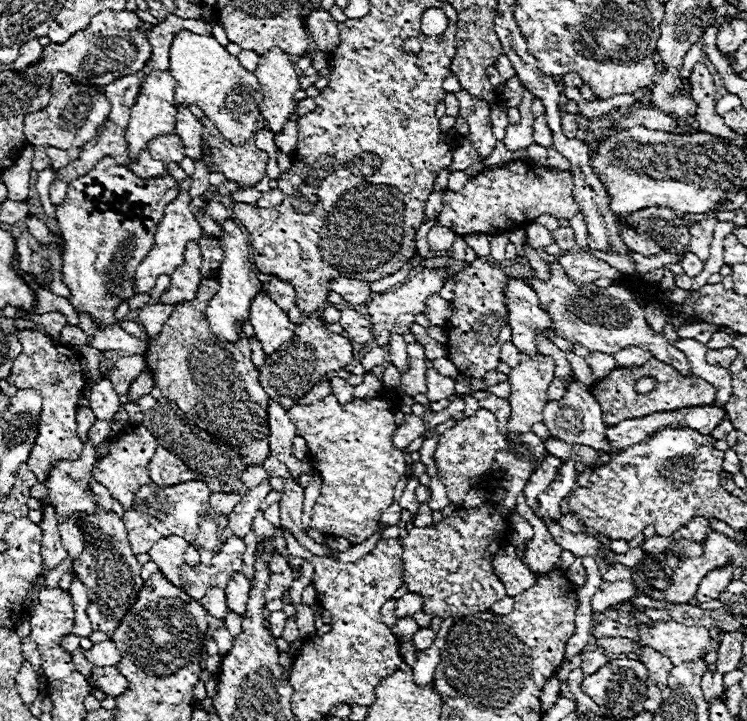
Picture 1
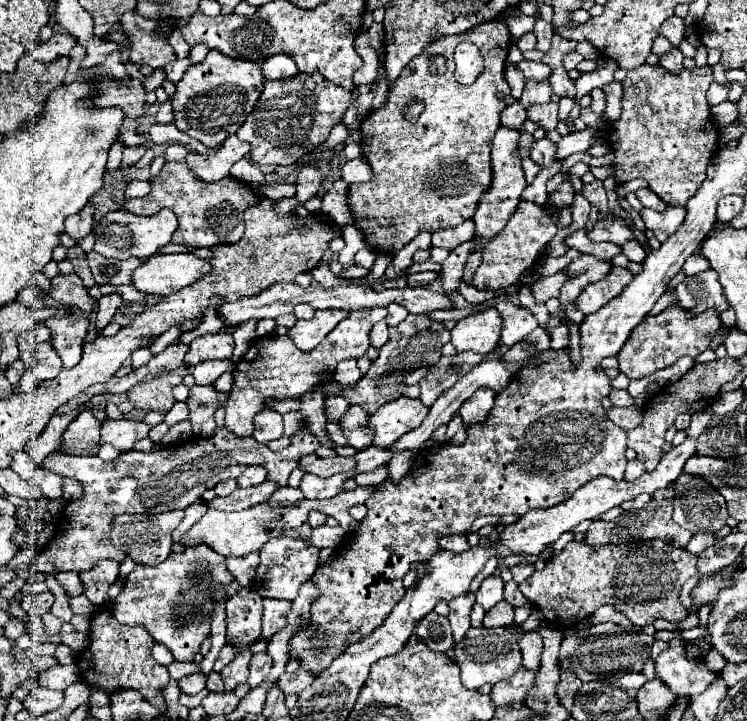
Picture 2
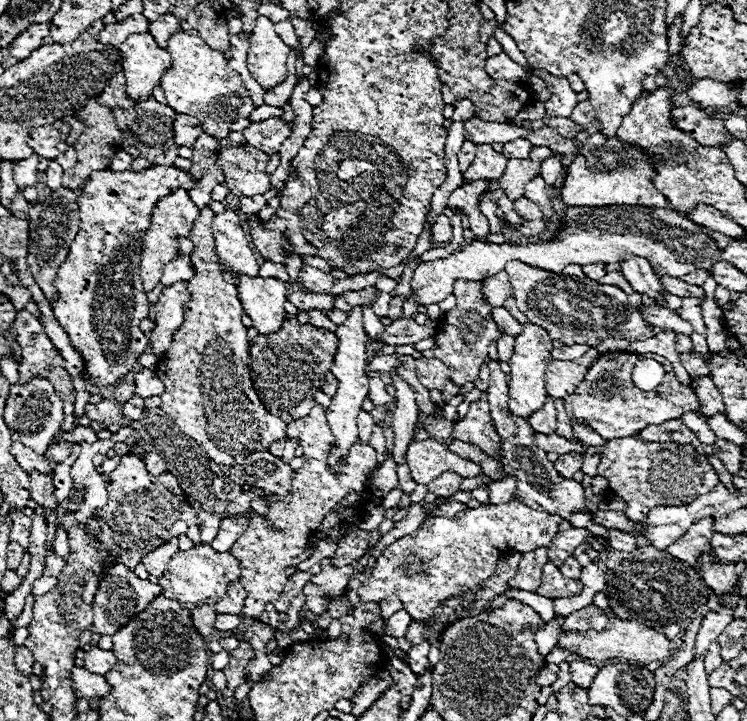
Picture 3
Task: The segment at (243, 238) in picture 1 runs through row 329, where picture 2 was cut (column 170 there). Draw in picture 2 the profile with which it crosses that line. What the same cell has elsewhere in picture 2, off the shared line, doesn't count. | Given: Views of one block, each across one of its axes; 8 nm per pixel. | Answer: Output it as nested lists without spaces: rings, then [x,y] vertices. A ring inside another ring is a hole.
[[[162,208],[160,212],[156,212],[154,216],[136,216],[128,210],[118,210],[118,212],[108,212],[96,226],[94,232],[98,234],[94,250],[100,252],[104,258],[150,258],[152,254],[156,254],[162,246],[166,246],[176,230],[176,214],[168,208]]]

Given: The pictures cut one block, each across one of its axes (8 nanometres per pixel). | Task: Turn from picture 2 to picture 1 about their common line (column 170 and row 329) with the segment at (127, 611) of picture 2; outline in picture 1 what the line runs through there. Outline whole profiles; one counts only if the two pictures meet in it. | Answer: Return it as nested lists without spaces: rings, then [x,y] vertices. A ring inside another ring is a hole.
[[[550,262],[550,278],[538,280],[532,278],[530,286],[536,290],[536,296],[540,298],[540,308],[548,312],[552,318],[554,332],[570,342],[586,346],[590,352],[604,352],[604,354],[616,354],[624,350],[626,346],[638,346],[648,352],[652,352],[660,362],[668,362],[672,368],[680,370],[680,374],[692,374],[690,362],[682,350],[678,350],[674,344],[670,344],[664,334],[658,334],[650,328],[644,316],[644,306],[640,306],[632,292],[624,286],[610,284],[608,288],[598,286],[580,286],[574,284],[568,274],[564,274],[562,266],[558,262]]]

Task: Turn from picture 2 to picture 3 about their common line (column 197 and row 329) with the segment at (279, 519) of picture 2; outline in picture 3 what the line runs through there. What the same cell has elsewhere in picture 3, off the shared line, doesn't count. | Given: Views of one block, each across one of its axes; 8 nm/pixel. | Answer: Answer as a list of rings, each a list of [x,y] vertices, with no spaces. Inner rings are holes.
[[[524,324],[522,326],[522,334],[516,336],[516,346],[514,346],[514,354],[510,358],[510,414],[516,414],[520,418],[530,418],[532,412],[540,410],[544,400],[546,400],[546,368],[548,362],[552,362],[552,338],[548,336],[548,332],[542,326],[534,326],[534,324]]]

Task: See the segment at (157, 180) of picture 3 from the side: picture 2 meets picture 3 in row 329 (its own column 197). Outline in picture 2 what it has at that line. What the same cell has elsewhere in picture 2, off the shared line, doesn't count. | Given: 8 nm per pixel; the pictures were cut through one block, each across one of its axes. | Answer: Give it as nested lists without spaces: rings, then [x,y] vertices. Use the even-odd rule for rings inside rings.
[[[210,50],[206,60],[192,64],[184,78],[176,84],[176,94],[170,100],[176,128],[190,138],[200,140],[208,148],[214,148],[230,134],[236,134],[248,112],[252,112],[260,96],[262,82],[264,78],[260,74],[260,62],[236,60],[218,50]]]

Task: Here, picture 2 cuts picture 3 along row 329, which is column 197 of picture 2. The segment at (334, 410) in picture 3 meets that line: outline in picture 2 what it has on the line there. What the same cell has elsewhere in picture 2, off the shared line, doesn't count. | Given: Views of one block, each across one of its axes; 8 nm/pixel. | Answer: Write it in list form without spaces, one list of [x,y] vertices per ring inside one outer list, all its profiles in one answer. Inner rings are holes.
[[[206,334],[196,338],[190,344],[188,354],[184,356],[186,364],[196,366],[200,362],[206,360],[228,360],[232,356],[232,348],[234,348],[234,338],[232,334]]]

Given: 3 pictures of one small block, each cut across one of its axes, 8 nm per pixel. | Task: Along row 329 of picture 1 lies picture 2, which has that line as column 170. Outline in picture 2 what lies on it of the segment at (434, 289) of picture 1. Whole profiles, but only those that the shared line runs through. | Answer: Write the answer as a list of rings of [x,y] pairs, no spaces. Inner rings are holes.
[[[168,372],[162,376],[156,376],[152,380],[144,380],[138,382],[136,386],[132,386],[126,396],[128,402],[136,408],[136,410],[154,410],[154,412],[168,412],[174,406],[174,396],[172,390],[174,386],[178,386],[182,382],[182,376],[176,372]]]

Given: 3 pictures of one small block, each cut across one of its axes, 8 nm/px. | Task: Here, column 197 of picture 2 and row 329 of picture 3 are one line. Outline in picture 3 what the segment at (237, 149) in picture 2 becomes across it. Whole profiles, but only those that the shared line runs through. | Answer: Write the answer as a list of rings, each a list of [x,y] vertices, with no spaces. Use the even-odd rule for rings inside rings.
[[[174,282],[172,286],[166,286],[160,294],[160,300],[154,304],[154,330],[148,334],[152,352],[160,358],[164,350],[170,348],[174,330],[180,328],[184,322],[184,306],[190,300],[190,292],[186,288],[186,282]]]

